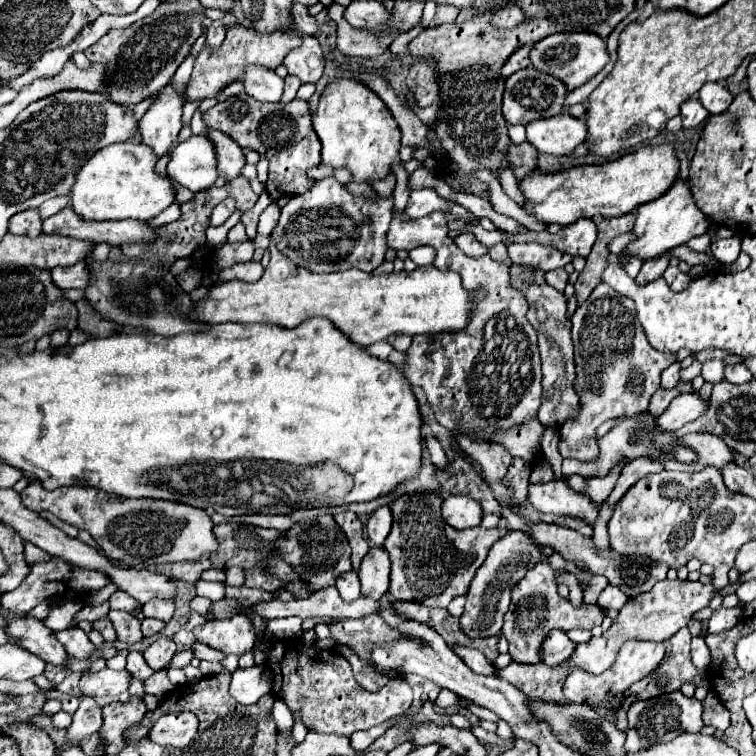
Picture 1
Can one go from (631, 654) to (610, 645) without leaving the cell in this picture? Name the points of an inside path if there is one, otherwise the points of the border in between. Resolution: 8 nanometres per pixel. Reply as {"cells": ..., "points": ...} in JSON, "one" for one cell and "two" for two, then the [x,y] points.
{"cells":"two","points":[[571,670],[579,669],[588,673],[600,674],[616,662],[624,643],[628,641],[663,642]]}

